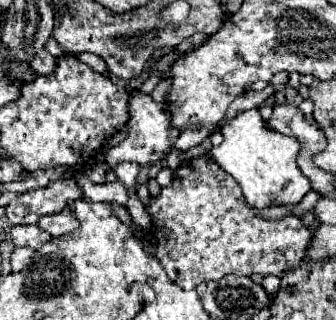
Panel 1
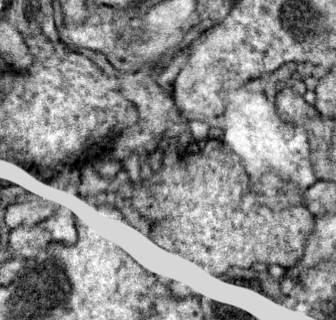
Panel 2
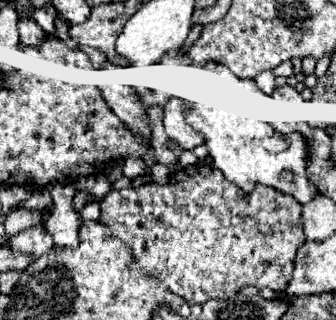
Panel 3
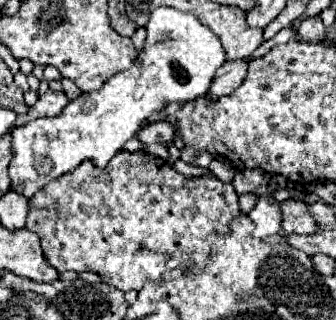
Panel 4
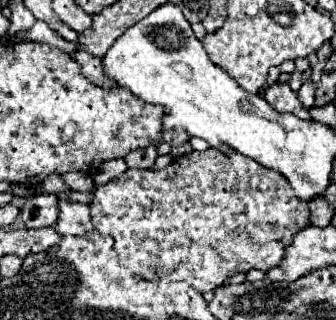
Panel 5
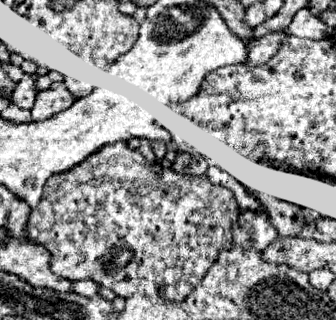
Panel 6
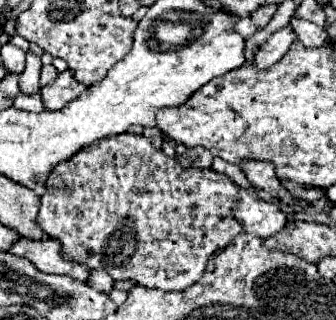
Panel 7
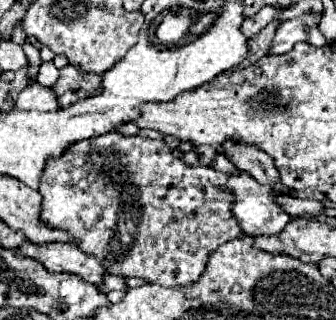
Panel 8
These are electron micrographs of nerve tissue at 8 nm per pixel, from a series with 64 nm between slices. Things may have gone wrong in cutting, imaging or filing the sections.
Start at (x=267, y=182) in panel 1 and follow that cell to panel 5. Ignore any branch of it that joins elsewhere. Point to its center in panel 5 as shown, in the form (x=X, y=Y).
(x=176, y=75)

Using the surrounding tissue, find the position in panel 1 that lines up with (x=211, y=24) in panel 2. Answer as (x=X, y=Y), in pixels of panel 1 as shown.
(x=204, y=37)

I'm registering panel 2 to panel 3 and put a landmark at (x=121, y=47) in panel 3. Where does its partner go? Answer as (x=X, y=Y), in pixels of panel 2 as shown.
(x=121, y=50)

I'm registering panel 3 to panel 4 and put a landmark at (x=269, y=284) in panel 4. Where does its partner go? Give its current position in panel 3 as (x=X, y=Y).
(x=62, y=301)

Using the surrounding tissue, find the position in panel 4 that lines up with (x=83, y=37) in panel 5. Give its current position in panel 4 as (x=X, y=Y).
(x=252, y=37)

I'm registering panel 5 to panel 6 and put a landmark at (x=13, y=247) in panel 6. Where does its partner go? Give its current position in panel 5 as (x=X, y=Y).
(x=317, y=237)

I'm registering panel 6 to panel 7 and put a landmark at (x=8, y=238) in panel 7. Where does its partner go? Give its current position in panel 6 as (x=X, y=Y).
(x=3, y=248)

